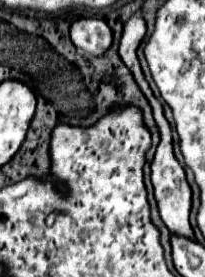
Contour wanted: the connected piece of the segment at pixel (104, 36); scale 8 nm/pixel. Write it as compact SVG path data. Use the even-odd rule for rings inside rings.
M81 18L75 20L69 28L71 42L85 54L103 54L113 40L111 28L105 20L99 18Z

